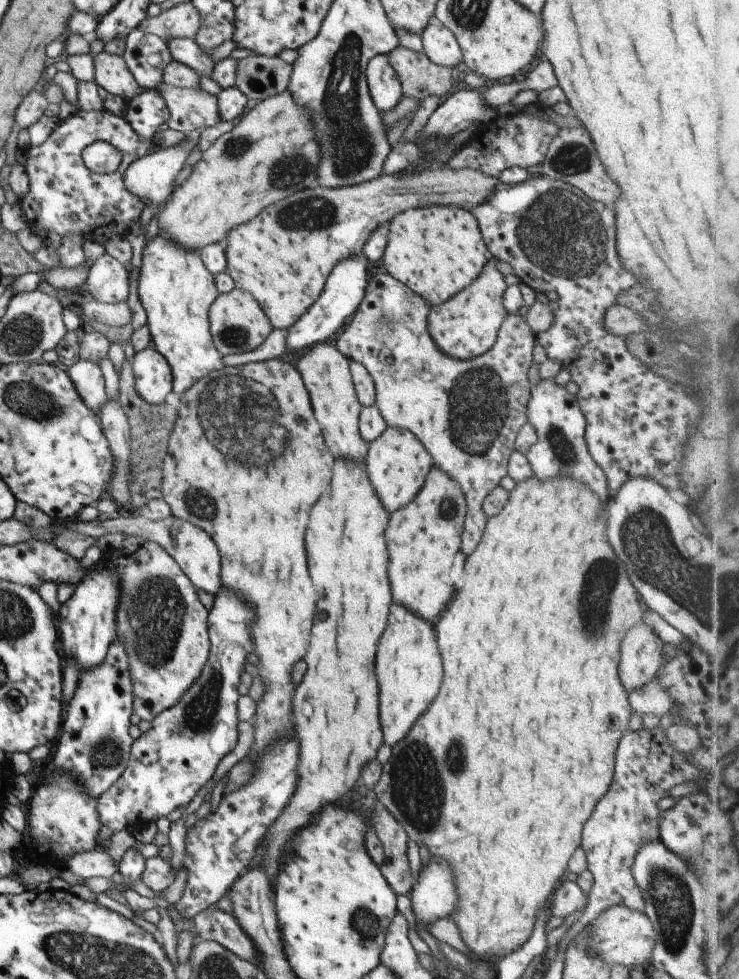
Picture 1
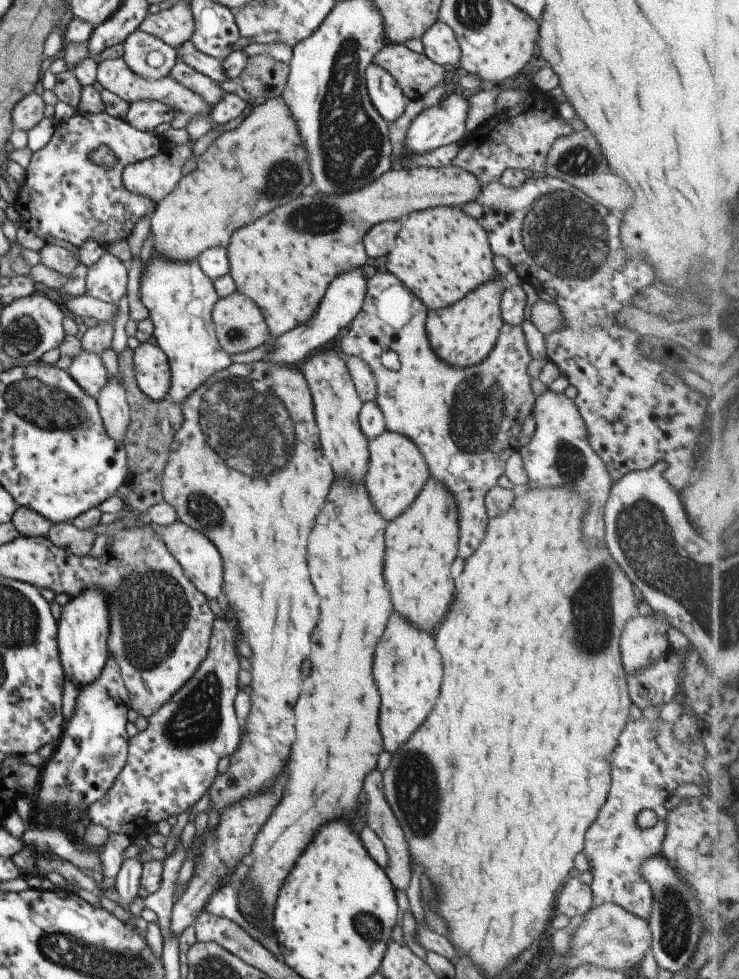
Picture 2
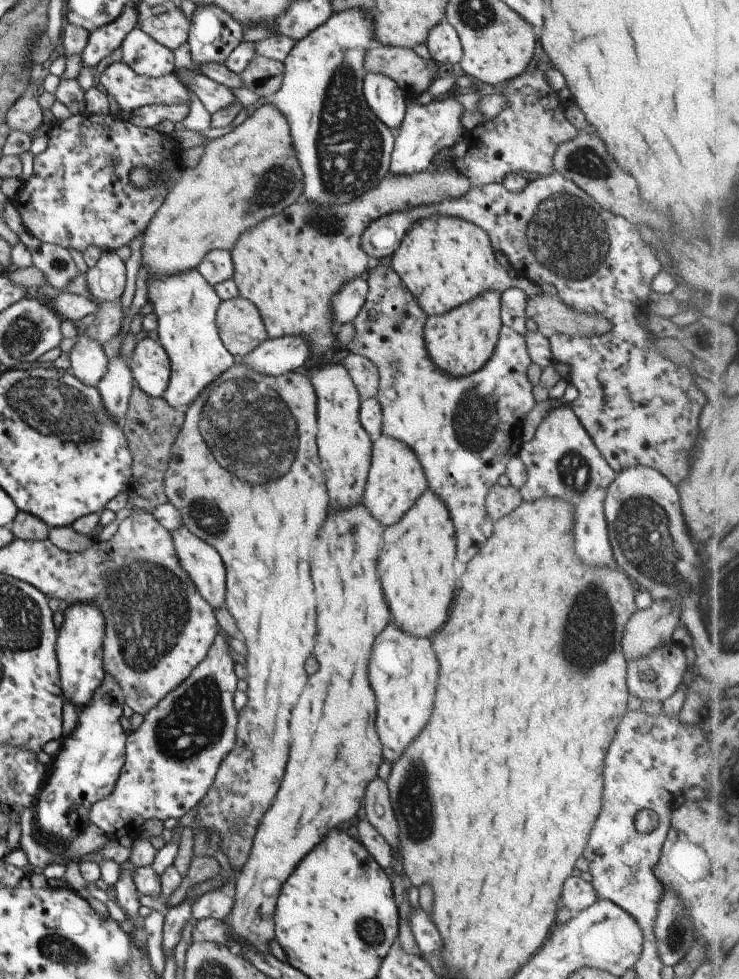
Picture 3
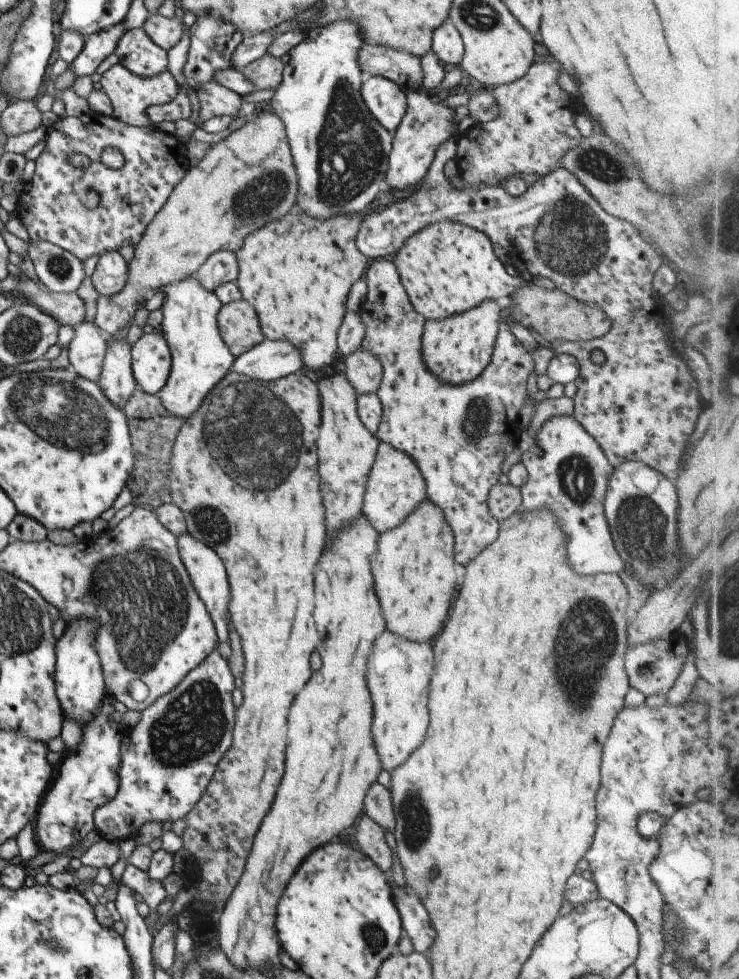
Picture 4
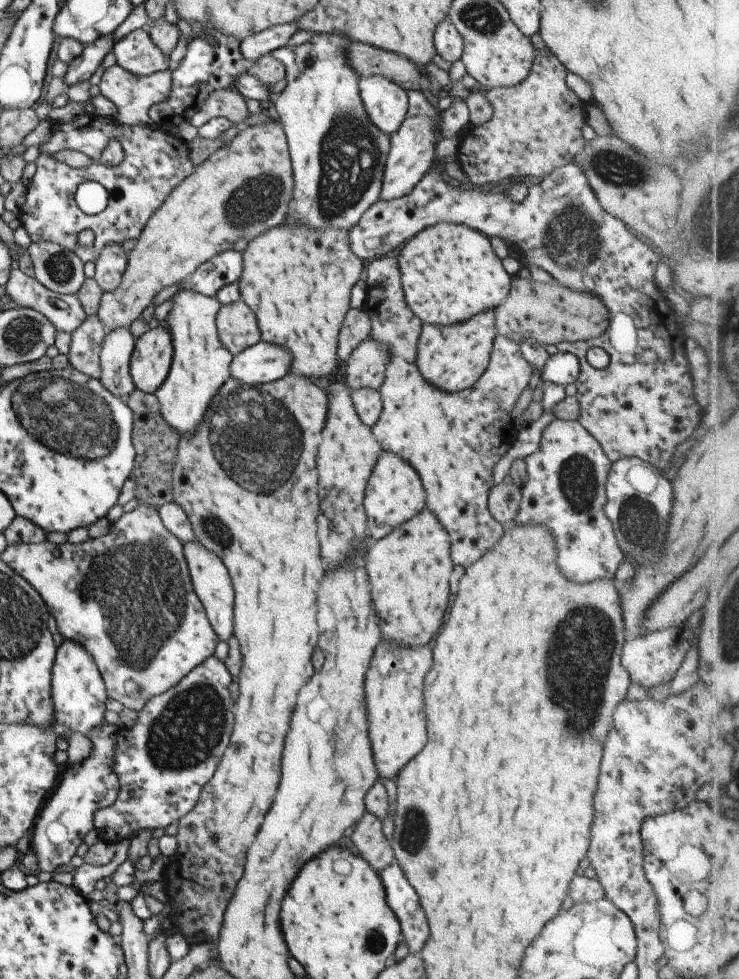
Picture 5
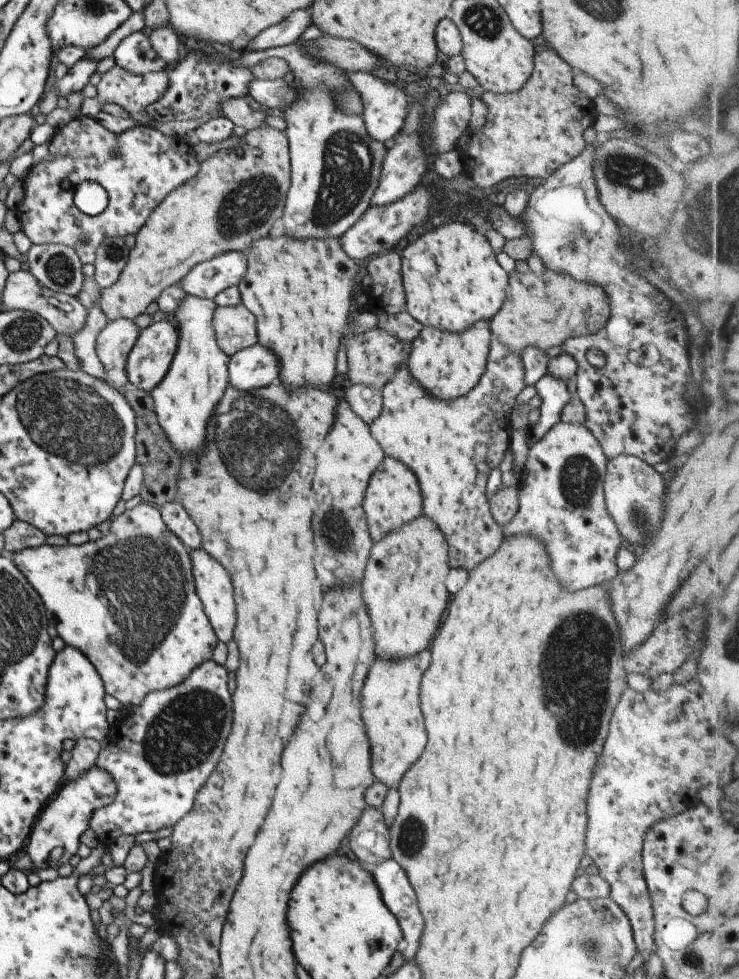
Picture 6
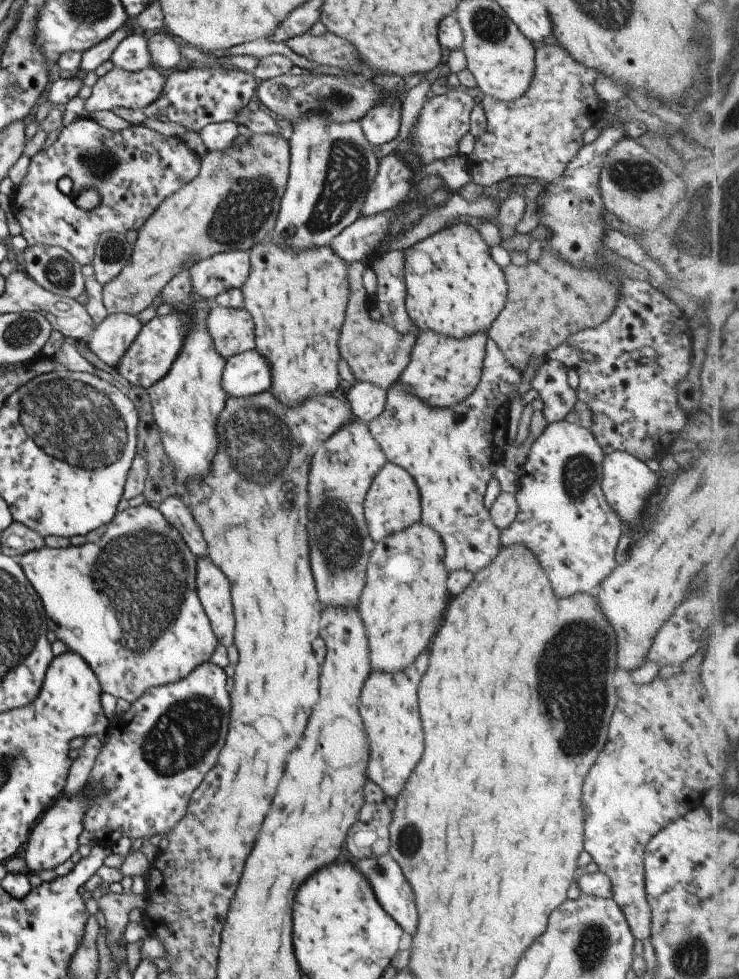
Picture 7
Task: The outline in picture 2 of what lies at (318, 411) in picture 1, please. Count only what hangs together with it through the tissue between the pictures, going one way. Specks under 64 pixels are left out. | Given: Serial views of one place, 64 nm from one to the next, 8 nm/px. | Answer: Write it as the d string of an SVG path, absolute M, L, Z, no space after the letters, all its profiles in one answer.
M325 347L318 354L314 352L312 357L306 358L299 369L312 393L320 446L332 464L336 480L348 480L352 484L364 482L370 456L369 440L359 425L359 412L364 402L358 396L346 362L333 349Z

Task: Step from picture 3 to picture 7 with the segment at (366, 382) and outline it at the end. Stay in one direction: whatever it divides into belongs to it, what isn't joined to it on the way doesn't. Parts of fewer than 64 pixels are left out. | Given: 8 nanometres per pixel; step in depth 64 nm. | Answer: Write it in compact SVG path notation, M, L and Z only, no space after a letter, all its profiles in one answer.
M363 261L351 262L350 268L348 268L350 296L344 326L340 330L338 348L341 358L346 360L357 382L367 382L386 390L399 380L402 371L410 362L412 348L416 344L418 333L412 330L412 332L400 334L393 326L388 326L382 321L376 322L370 318L369 295L362 285L362 273L366 265L367 263Z

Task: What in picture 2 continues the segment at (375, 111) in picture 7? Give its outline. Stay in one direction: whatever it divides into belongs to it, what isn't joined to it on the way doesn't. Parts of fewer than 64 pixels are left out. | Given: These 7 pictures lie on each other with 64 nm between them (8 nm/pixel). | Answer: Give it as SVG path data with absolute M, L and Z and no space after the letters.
M373 63L365 71L366 91L380 117L388 124L398 121L410 100L405 98L396 80Z

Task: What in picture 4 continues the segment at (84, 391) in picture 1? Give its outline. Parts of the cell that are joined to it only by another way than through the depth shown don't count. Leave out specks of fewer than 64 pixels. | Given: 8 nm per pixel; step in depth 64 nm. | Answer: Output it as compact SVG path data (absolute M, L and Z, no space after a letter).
M85 321L76 325L74 328L75 335L69 343L68 349L71 368L78 376L97 383L102 372L104 356L106 356L106 335L97 326L94 326L94 323Z

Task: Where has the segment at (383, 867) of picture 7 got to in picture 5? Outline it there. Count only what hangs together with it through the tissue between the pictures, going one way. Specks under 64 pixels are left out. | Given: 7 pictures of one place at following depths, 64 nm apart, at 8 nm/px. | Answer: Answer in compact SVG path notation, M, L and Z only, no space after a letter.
M396 862L386 866L378 874L386 892L388 906L400 921L403 940L408 944L410 954L418 954L428 938L428 924L418 904L418 896Z

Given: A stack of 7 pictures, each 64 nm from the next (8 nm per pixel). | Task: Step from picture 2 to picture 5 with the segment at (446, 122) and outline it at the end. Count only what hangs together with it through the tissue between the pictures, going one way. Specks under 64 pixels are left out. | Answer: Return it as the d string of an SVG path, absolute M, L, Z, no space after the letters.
M413 89L407 92L408 108L404 122L394 134L390 135L390 150L386 159L386 168L382 181L382 192L379 200L396 200L409 192L424 178L435 161L435 148L441 141L440 122L441 111L432 106L426 94L420 89Z

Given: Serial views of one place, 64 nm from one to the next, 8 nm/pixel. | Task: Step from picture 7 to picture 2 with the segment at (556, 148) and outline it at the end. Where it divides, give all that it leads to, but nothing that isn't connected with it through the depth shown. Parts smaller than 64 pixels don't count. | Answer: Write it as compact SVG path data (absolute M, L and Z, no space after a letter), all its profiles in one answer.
M532 86L520 88L525 88L523 101L515 108L494 115L490 121L474 130L469 141L461 144L451 165L471 173L482 184L500 181L506 170L530 170L541 175L547 172L547 157L553 143L559 137L574 133L574 130L560 117L555 103L546 93Z

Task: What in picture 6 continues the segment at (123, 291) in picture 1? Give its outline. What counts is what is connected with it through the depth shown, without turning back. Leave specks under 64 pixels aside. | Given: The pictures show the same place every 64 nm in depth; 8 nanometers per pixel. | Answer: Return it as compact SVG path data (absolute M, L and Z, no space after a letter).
M120 237L104 238L96 250L93 278L102 289L114 286L120 273L124 270L130 250L124 240L125 238Z

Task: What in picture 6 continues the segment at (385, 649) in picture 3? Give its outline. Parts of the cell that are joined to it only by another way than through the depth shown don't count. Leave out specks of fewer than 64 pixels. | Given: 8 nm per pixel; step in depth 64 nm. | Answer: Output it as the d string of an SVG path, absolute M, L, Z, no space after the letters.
M422 650L406 662L374 662L362 688L362 720L370 738L372 774L387 788L398 788L402 776L426 748L424 718L420 712L420 680L430 664L430 652Z

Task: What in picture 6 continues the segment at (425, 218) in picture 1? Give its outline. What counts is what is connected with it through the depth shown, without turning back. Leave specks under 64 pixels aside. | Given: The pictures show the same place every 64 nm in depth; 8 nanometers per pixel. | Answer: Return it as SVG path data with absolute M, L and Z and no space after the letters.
M452 221L440 226L428 226L409 238L399 248L402 280L408 312L424 327L448 332L464 332L478 320L491 320L507 298L509 276L496 260L496 253L481 230L467 222Z

